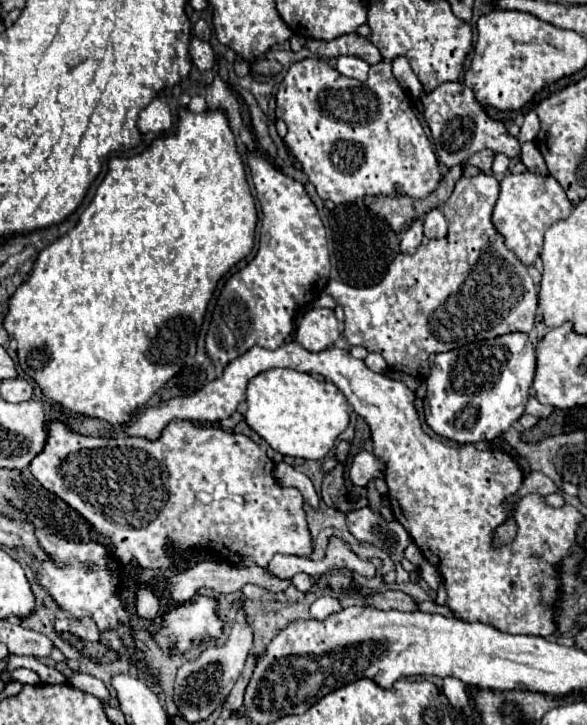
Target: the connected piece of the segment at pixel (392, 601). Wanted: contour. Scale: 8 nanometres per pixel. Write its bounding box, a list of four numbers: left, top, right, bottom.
[369,591,415,611]

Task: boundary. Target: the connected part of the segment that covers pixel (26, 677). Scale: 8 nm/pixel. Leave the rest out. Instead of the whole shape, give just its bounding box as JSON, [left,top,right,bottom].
[1,669,41,685]

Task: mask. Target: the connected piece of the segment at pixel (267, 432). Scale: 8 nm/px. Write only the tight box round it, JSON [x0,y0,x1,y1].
[245,369,349,459]

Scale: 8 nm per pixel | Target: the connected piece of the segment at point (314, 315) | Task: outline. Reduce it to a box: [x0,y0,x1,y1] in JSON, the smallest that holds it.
[295,309,339,351]

